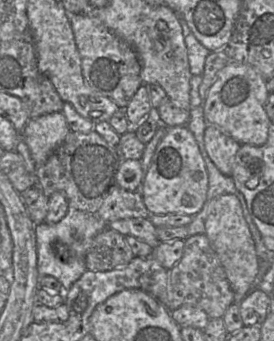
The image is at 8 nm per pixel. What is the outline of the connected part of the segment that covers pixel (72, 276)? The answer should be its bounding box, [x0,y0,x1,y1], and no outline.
[35,208,93,291]

